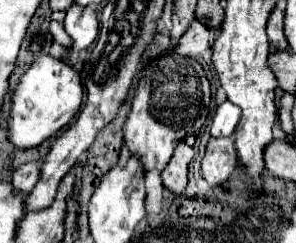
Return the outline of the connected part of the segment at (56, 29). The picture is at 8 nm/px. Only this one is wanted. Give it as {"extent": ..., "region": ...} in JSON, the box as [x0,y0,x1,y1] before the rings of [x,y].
{"extent":[51,22,69,46],"region":[[[51,22],[51,34],[53,34],[53,38],[55,38],[55,42],[61,42],[63,46],[69,46],[69,34],[65,34],[65,30],[63,30],[63,24],[61,22]]]}

